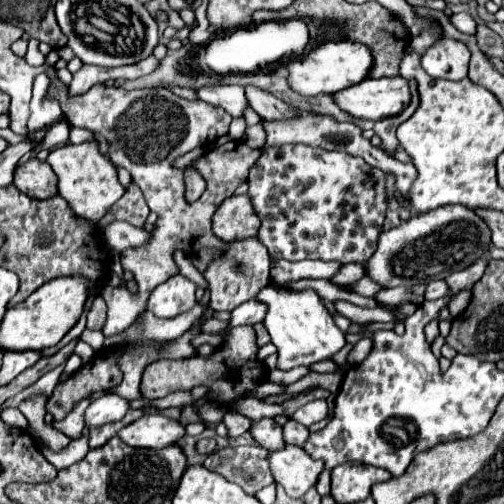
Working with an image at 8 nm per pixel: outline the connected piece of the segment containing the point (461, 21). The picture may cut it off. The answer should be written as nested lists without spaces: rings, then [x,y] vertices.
[[[454,13],[454,15],[450,17],[450,21],[452,21],[454,27],[456,27],[458,31],[462,31],[462,33],[474,35],[474,31],[476,31],[476,21],[474,21],[474,17],[472,17],[470,13]]]

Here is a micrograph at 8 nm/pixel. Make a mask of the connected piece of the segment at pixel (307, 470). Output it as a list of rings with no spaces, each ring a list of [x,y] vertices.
[[[288,445],[280,451],[268,455],[272,477],[278,485],[286,489],[290,497],[302,497],[310,487],[314,487],[318,475],[324,469],[322,461],[312,459],[302,447]]]

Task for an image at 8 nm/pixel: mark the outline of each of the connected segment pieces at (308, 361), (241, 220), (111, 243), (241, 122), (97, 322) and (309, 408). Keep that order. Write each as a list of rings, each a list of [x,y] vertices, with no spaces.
[[[266,285],[258,291],[254,297],[258,303],[264,303],[268,307],[264,315],[264,327],[268,329],[268,335],[272,337],[272,343],[278,347],[278,363],[276,367],[282,371],[288,371],[298,365],[312,365],[322,359],[330,359],[336,351],[340,351],[346,343],[344,333],[334,325],[326,305],[320,301],[318,293],[314,289],[284,289],[276,285]]]
[[[232,195],[222,201],[212,219],[212,231],[222,241],[256,237],[260,219],[252,207],[250,195]]]
[[[112,221],[106,227],[102,227],[102,239],[112,249],[126,249],[146,243],[146,239],[150,239],[150,233],[124,221]]]
[[[243,117],[235,118],[232,120],[230,124],[228,135],[236,140],[239,140],[243,137],[245,129],[246,129],[245,119]]]
[[[98,295],[96,299],[94,299],[94,303],[92,303],[92,309],[90,309],[90,313],[88,313],[88,329],[98,329],[98,331],[102,331],[102,327],[104,327],[104,323],[106,323],[106,303],[104,303],[104,299]]]
[[[318,399],[318,401],[310,401],[310,403],[306,403],[304,407],[300,407],[300,409],[292,415],[292,419],[296,419],[298,423],[310,427],[310,425],[322,421],[326,415],[328,415],[328,403],[326,403],[324,399]]]

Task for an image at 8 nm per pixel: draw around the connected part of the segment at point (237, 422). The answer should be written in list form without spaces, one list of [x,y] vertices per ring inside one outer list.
[[[228,411],[226,417],[224,417],[224,423],[226,423],[226,429],[228,429],[228,437],[238,437],[238,435],[244,435],[246,431],[250,431],[250,425],[252,421],[244,415],[240,415],[238,411]]]

